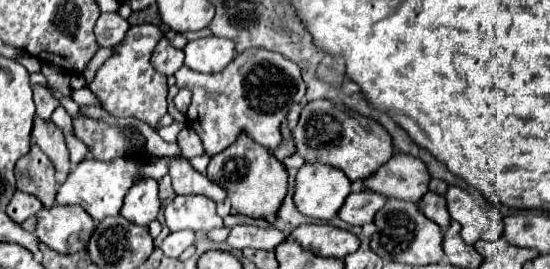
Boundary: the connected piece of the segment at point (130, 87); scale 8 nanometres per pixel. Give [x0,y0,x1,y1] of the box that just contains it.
[91,24,167,126]

